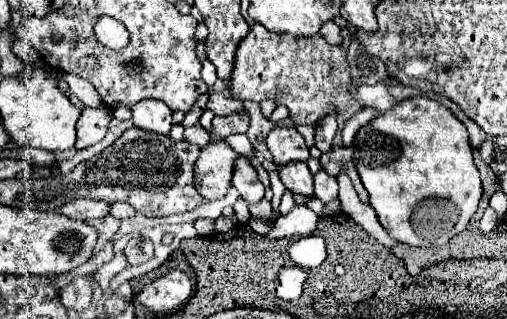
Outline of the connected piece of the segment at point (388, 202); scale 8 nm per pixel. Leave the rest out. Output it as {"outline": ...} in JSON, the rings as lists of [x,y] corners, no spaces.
{"outline":[[[407,98],[365,124],[353,140],[353,164],[369,192],[369,204],[377,212],[387,234],[407,246],[443,246],[465,230],[477,212],[483,188],[465,126],[437,100]]]}

